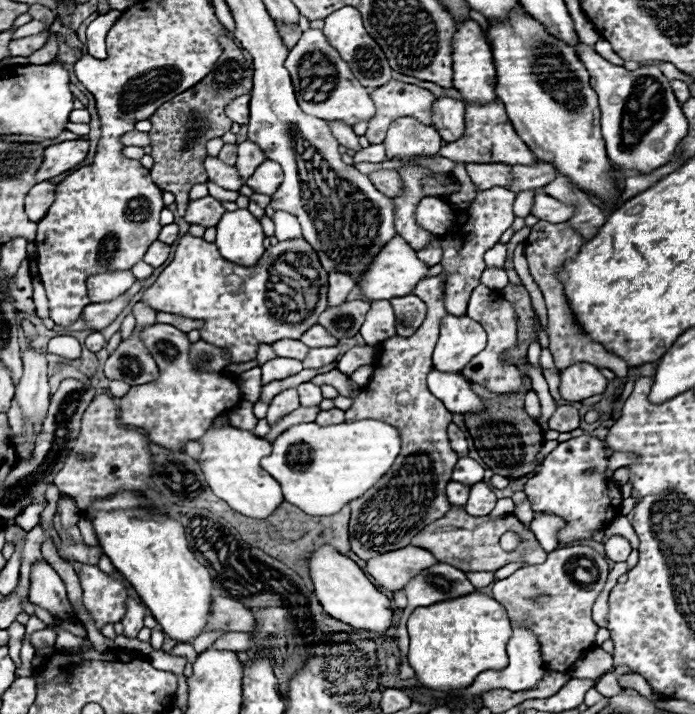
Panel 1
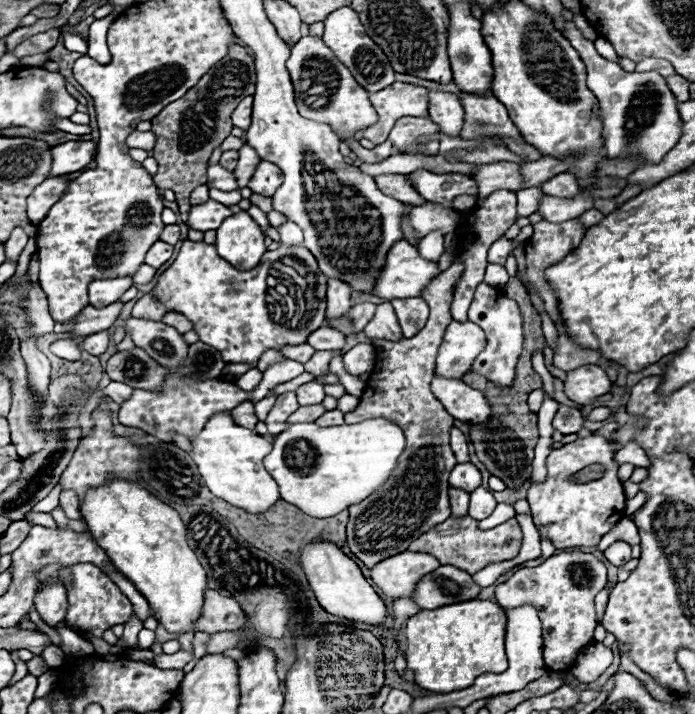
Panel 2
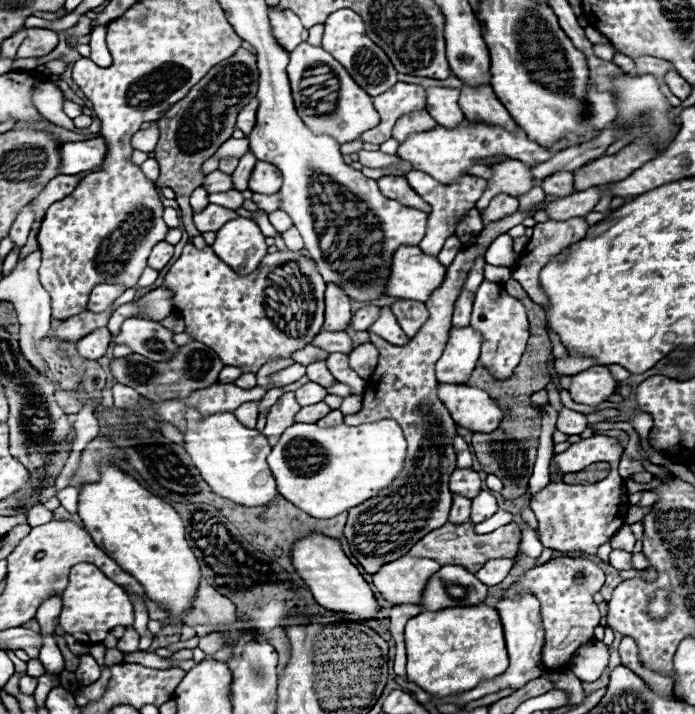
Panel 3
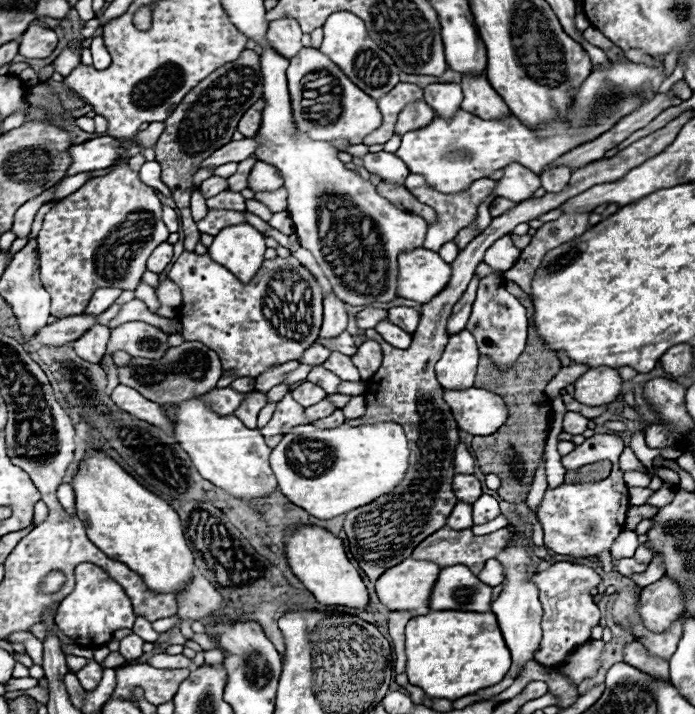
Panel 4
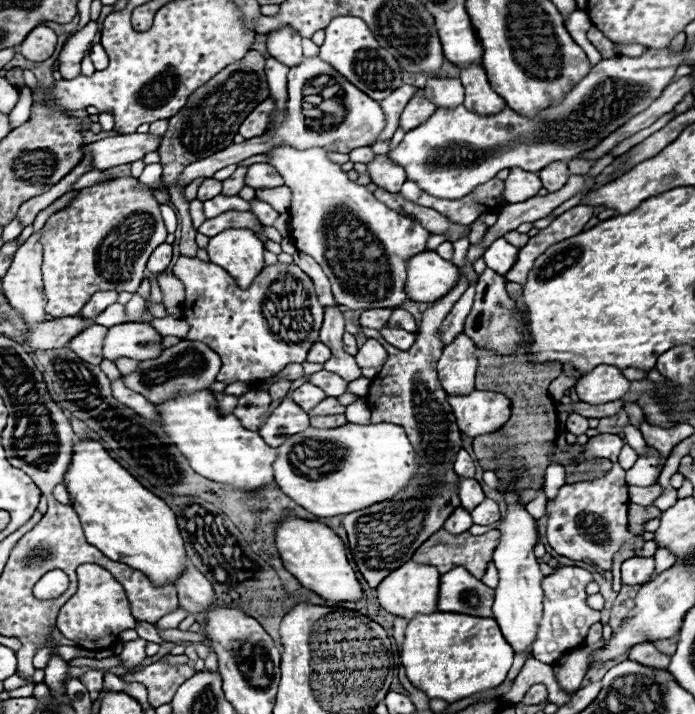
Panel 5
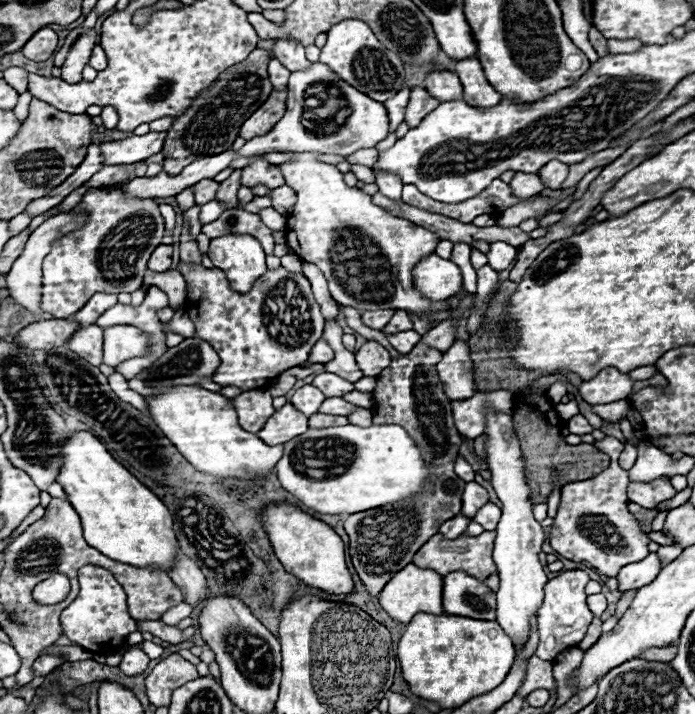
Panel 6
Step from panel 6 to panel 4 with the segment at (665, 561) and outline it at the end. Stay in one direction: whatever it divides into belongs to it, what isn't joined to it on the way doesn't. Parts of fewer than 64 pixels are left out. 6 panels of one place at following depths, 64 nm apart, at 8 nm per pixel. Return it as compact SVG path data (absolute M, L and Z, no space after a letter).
M655 556L645 572L635 573L630 576L630 579L637 585L646 587L658 581L665 573L666 566L664 566L664 559L660 558L660 556Z

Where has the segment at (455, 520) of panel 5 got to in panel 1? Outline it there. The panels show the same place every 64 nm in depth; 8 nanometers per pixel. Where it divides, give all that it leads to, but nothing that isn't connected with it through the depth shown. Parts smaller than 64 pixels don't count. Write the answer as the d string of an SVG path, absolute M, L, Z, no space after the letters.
M454 480L448 482L448 500L450 500L450 504L464 506L468 492L470 492L470 486L466 486L462 482L454 482Z

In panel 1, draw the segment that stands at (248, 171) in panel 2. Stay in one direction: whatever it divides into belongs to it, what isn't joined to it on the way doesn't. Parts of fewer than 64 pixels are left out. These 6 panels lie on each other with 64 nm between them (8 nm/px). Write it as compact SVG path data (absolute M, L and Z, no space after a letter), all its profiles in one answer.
M246 140L242 144L238 144L238 162L236 168L238 172L242 172L242 176L250 178L254 174L254 170L266 160L264 152L260 150L260 146L256 146L254 142Z

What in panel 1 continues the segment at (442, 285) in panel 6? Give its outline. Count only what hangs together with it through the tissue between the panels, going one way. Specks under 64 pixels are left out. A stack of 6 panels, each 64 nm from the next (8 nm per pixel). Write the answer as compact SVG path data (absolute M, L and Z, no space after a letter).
M394 236L382 246L382 250L374 256L374 260L362 272L362 276L358 278L358 286L364 298L368 300L390 300L390 298L410 294L414 290L414 284L426 274L428 274L428 266L416 258L416 250L412 250L406 244L406 240L402 240L400 236Z

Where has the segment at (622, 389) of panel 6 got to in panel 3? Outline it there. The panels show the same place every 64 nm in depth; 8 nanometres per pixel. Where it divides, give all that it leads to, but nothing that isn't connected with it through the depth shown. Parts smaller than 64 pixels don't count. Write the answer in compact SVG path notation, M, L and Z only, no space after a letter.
M592 366L584 372L574 374L568 388L574 402L588 406L604 402L610 394L614 394L614 390L616 390L616 380L612 378L606 366Z

